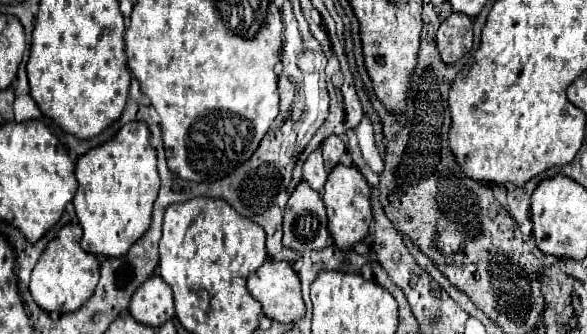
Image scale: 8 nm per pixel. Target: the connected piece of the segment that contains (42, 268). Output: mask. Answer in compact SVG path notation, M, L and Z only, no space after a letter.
M64 226L48 244L48 248L32 270L28 288L34 302L46 312L76 312L94 294L94 288L100 278L100 262L96 260L96 256L80 248L80 238L80 226Z

